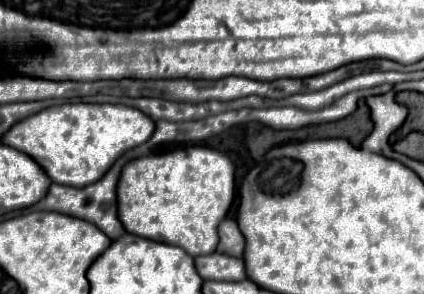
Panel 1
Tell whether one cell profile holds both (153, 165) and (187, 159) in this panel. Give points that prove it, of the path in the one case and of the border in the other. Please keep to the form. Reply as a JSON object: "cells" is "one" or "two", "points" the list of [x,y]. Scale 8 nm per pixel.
{"cells":"one","points":[[153,163]]}

